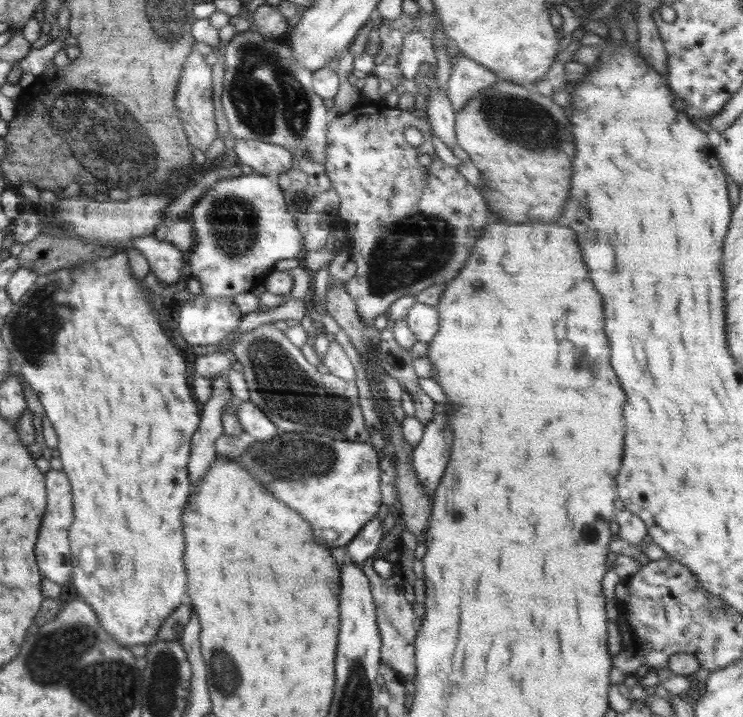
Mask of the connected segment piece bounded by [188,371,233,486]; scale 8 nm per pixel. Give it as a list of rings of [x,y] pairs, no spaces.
[[[223,371],[211,378],[212,394],[204,403],[199,427],[191,440],[190,462],[188,462],[191,486],[204,478],[205,472],[208,472],[211,464],[218,457],[215,442],[224,432],[221,416],[233,399],[227,375],[227,371]]]

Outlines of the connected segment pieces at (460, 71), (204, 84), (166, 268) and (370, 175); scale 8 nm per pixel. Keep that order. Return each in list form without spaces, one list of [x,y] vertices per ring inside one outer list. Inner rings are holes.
[[[459,54],[452,64],[448,80],[447,97],[452,103],[454,112],[459,112],[465,104],[477,97],[477,94],[488,90],[497,80],[497,76],[475,60]]]
[[[192,51],[188,55],[177,86],[175,105],[179,110],[179,117],[181,118],[188,142],[194,149],[198,148],[198,150],[202,150],[204,153],[217,138],[217,131],[212,100],[213,68],[205,63],[203,57],[199,52],[192,53]]]
[[[139,236],[130,245],[148,260],[150,270],[162,284],[177,284],[188,255],[158,236]]]
[[[369,102],[368,108],[358,108],[358,110],[352,110],[352,112],[348,111],[342,116],[329,121],[327,130],[328,146],[325,150],[325,171],[330,181],[332,181],[334,192],[336,192],[339,198],[338,219],[346,222],[346,233],[349,238],[348,252],[350,255],[350,263],[356,265],[355,276],[343,284],[343,287],[355,300],[360,319],[362,319],[364,323],[368,323],[368,325],[373,325],[376,317],[386,314],[390,306],[392,306],[392,303],[401,296],[416,295],[432,285],[450,282],[464,266],[466,259],[470,257],[472,248],[476,245],[476,241],[480,239],[482,230],[487,226],[489,213],[483,194],[474,188],[474,186],[470,185],[469,182],[466,181],[466,178],[460,175],[460,171],[456,167],[447,165],[438,157],[432,145],[432,134],[433,132],[429,124],[424,119],[410,113],[410,110],[402,110],[396,106],[370,108]],[[408,126],[416,126],[416,128],[422,132],[424,142],[419,146],[410,145],[404,138],[404,129],[408,128]],[[420,154],[428,154],[428,156],[432,158],[432,163],[427,166],[420,164],[420,162],[418,162],[418,156],[420,156]]]

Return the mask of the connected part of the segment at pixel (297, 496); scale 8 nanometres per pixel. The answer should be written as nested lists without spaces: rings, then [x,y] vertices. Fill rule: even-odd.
[[[312,431],[287,432],[282,433],[278,440],[267,443],[254,440],[245,451],[234,461],[247,468],[254,480],[312,524],[314,540],[328,549],[346,548],[380,508],[379,460],[368,441],[334,440]],[[325,528],[338,532],[338,538],[324,541],[320,533]]]

